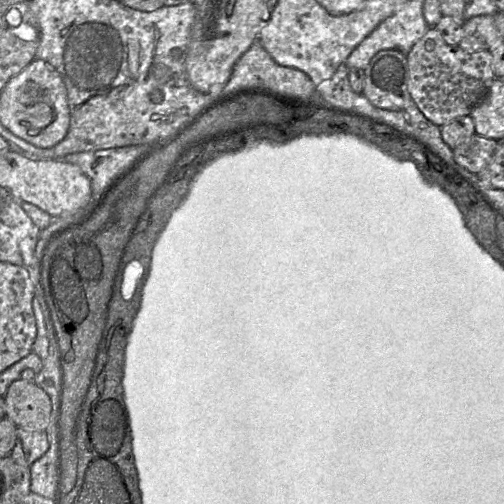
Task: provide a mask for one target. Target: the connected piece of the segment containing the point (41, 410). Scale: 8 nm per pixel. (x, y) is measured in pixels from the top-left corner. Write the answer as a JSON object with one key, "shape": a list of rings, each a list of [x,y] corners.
{"shape":[[[18,379],[14,381],[3,395],[5,418],[11,420],[18,429],[44,431],[50,423],[52,403],[48,394],[32,381]]]}

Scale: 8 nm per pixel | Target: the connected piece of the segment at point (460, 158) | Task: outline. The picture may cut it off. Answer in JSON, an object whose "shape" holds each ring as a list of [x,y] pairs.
{"shape":[[[473,134],[467,141],[453,149],[458,164],[472,173],[481,173],[492,161],[499,140]]]}

